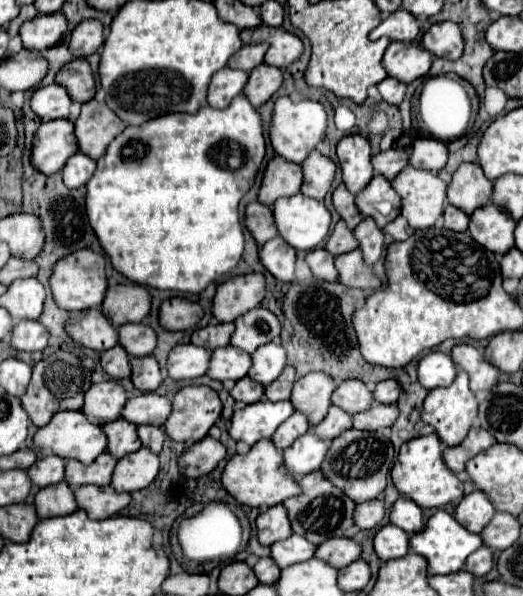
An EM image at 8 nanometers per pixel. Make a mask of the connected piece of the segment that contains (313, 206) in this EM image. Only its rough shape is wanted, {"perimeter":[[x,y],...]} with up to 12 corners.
{"perimeter":[[301,193],[277,199],[279,235],[297,251],[325,241],[331,215]]}

